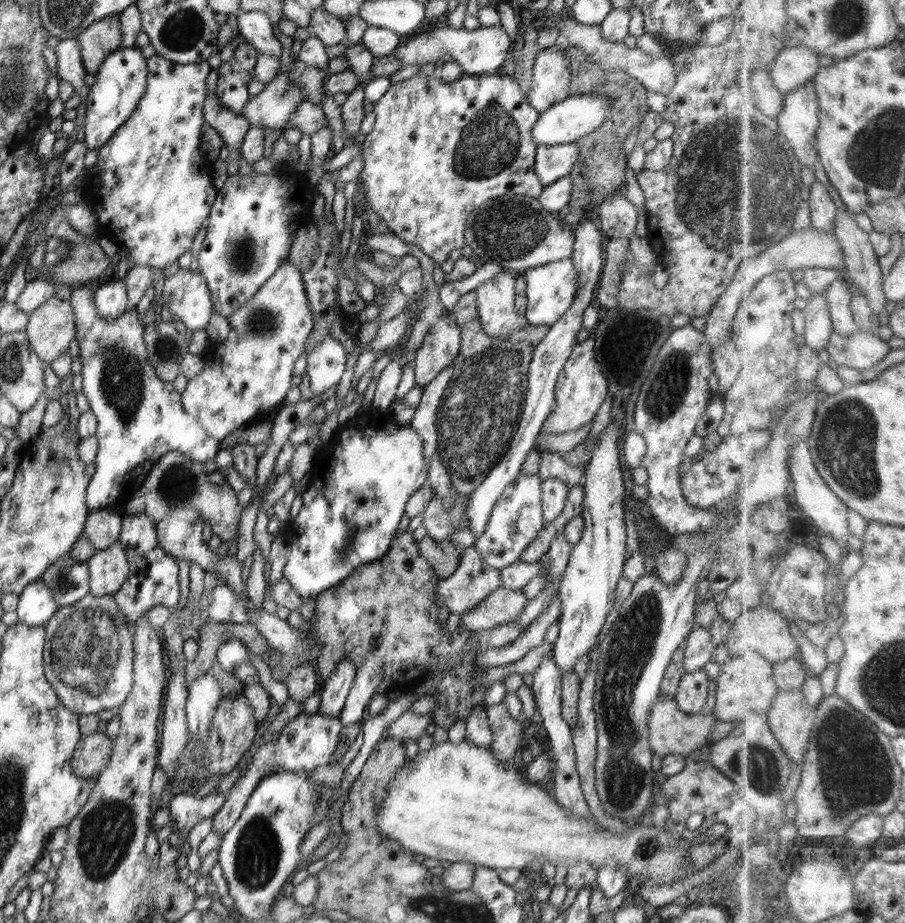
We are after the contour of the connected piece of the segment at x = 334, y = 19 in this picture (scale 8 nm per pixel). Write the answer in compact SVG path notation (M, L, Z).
M324 7L311 10L309 27L326 47L339 44L347 36L346 27L338 16L330 14Z

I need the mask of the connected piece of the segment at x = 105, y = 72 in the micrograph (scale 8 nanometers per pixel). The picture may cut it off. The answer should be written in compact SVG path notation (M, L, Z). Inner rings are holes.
M138 46L115 50L104 59L100 68L95 73L94 85L90 86L84 124L84 144L88 150L98 150L105 146L110 138L136 111L140 99L144 95L147 86L147 58L142 54Z

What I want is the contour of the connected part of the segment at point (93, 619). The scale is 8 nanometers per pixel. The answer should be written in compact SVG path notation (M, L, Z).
M88 594L74 605L62 606L45 625L46 641L43 667L46 680L57 692L64 707L76 715L97 714L104 710L118 711L131 693L134 684L134 624L126 622L118 612L114 596Z

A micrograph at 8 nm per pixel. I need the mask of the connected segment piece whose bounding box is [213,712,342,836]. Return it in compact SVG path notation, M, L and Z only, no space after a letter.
M300 712L294 720L288 722L279 732L279 737L258 748L248 764L246 772L234 783L225 796L222 808L213 816L213 831L224 836L235 822L238 822L250 795L254 792L255 786L266 774L277 770L304 771L310 772L314 768L331 764L334 759L334 752L340 738L340 718L324 717L322 715L305 715Z

